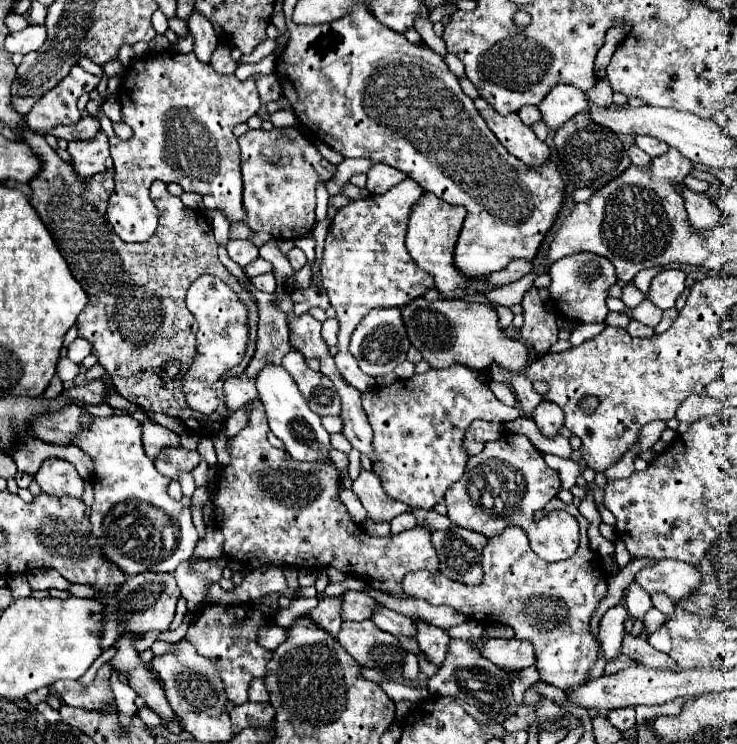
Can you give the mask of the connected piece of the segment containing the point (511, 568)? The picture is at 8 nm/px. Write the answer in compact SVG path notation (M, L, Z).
M552 498L548 506L536 512L534 520L540 520L546 512L554 508L564 508L572 516L578 518L580 524L580 548L576 554L562 562L546 562L538 558L530 544L528 536L510 526L502 534L488 540L488 546L482 552L484 566L484 582L478 586L466 586L460 582L452 582L444 574L428 574L426 570L408 574L402 582L404 592L414 598L424 598L426 602L438 606L446 604L466 614L470 620L482 624L506 624L514 628L516 638L530 640L536 650L536 668L540 672L540 680L552 684L556 688L568 690L570 686L588 678L590 666L596 662L600 642L592 638L588 624L598 606L598 602L606 594L606 576L600 570L596 552L590 550L588 544L588 520L580 514L574 504L564 504L558 498Z

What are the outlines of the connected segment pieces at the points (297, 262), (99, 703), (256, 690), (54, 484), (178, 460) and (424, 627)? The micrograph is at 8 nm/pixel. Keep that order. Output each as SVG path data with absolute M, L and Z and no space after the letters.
M292 248L292 250L288 252L288 262L292 264L294 270L300 270L300 268L306 264L306 256L304 256L304 252L302 252L300 248Z
M110 664L100 666L90 686L82 686L72 680L60 680L54 686L56 686L56 692L62 696L62 702L68 706L96 710L96 708L114 704L114 694L110 688Z
M256 678L256 680L250 682L248 700L250 702L268 702L268 692L266 692L266 686L264 686L262 678Z
M60 458L44 460L34 478L40 484L42 492L46 494L82 498L84 482L76 472L76 468L66 460L60 460Z
M176 446L176 448L168 448L168 450L160 452L154 460L154 466L164 476L178 480L178 472L182 472L182 470L190 472L194 466L198 466L198 462L200 462L200 454L196 450Z
M416 622L416 626L418 626L416 640L422 652L428 656L432 664L442 664L446 650L448 650L448 642L450 642L448 632L436 626L428 626L426 622Z

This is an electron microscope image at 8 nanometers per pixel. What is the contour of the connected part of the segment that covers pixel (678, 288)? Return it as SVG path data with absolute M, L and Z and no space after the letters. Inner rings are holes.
M662 270L654 276L648 300L652 300L658 308L668 310L674 306L676 298L686 288L686 274L682 270Z

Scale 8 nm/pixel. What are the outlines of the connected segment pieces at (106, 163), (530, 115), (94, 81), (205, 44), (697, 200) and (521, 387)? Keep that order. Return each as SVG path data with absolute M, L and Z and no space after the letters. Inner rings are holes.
M102 130L96 134L96 138L68 142L68 152L72 156L72 166L80 178L90 178L112 168L108 136Z
M524 106L524 108L520 108L520 110L518 110L518 116L520 116L522 122L528 124L528 126L532 126L532 124L536 124L536 122L540 120L540 112L538 112L536 106Z
M74 64L70 74L32 106L26 114L26 124L32 126L32 130L50 130L60 124L76 124L80 120L80 112L76 108L78 96L96 90L98 82L100 76L88 74Z
M194 10L190 20L188 20L188 28L194 36L194 50L192 50L194 56L200 58L200 62L208 64L210 58L212 58L212 52L218 46L218 38L216 38L216 32L214 32L212 24L202 14L198 14Z
M678 184L676 188L684 198L688 222L692 228L702 232L702 230L708 230L708 228L714 228L716 224L720 224L720 210L712 200L706 198L706 194L692 192L684 184Z
M516 374L512 378L512 388L514 388L514 394L522 406L522 412L526 416L532 416L536 406L542 402L542 396L532 388L532 382L526 380L524 374Z

